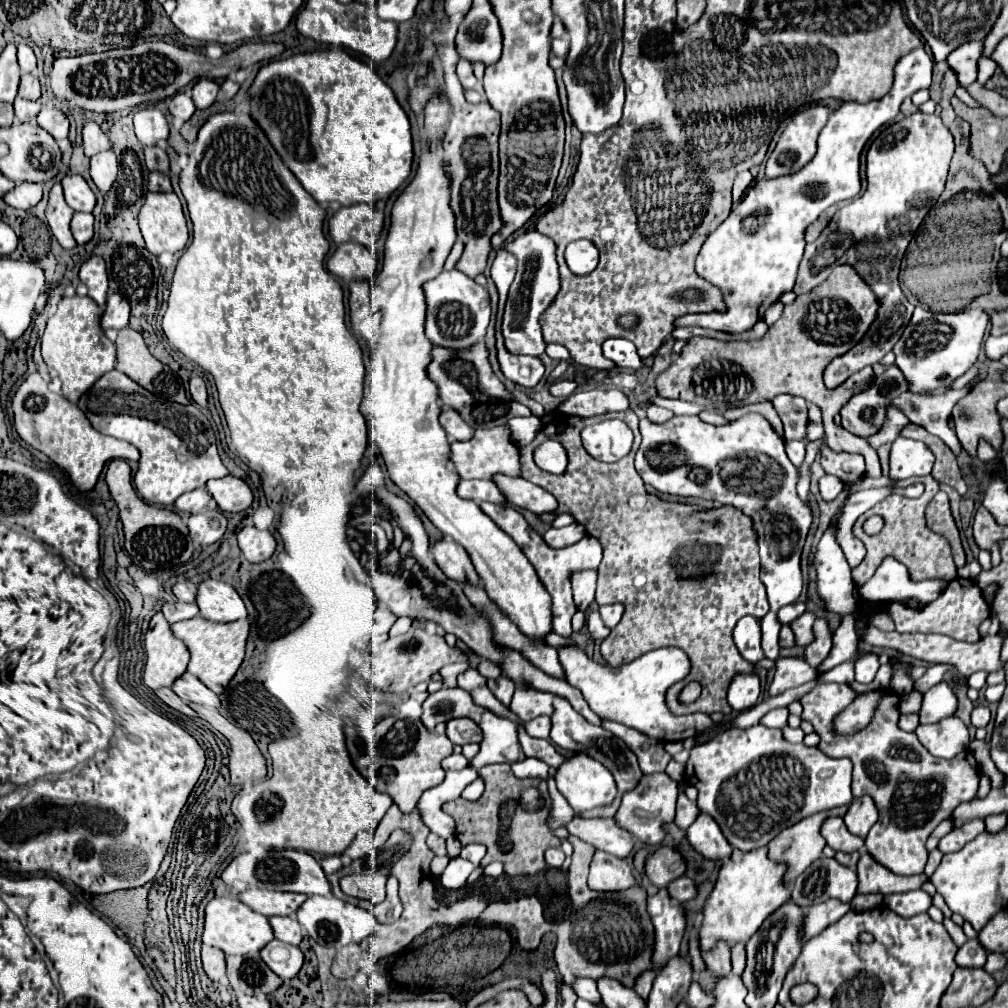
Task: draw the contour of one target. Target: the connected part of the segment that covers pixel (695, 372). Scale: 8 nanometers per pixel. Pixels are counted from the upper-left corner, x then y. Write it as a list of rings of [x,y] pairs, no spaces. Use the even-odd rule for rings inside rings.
[[[834,266],[832,276],[828,276],[814,290],[800,294],[792,304],[784,306],[784,314],[780,316],[780,320],[768,328],[766,336],[760,342],[720,342],[712,338],[690,338],[682,348],[678,362],[664,372],[664,380],[662,376],[656,380],[656,390],[664,398],[704,402],[708,404],[708,408],[730,408],[730,406],[744,406],[752,402],[764,402],[764,400],[772,400],[782,392],[802,396],[806,402],[812,402],[822,409],[828,448],[832,448],[834,452],[864,454],[865,475],[878,478],[882,476],[882,470],[880,470],[876,450],[870,448],[864,438],[858,438],[834,424],[834,414],[838,414],[839,409],[856,392],[862,392],[872,384],[872,376],[874,376],[872,368],[870,366],[862,368],[860,372],[850,376],[844,384],[836,386],[838,392],[830,392],[829,396],[828,388],[822,382],[824,366],[832,358],[848,352],[864,336],[864,332],[870,328],[874,320],[876,310],[878,310],[876,296],[860,280],[854,268]],[[678,372],[686,372],[684,384],[676,384]],[[742,372],[748,382],[746,388],[742,388]]]

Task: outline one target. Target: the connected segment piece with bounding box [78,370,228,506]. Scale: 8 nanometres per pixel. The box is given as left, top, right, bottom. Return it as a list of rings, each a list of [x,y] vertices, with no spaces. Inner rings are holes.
[[[112,370],[82,394],[78,406],[98,432],[126,440],[140,450],[140,466],[134,484],[140,498],[148,504],[170,506],[184,492],[204,488],[212,478],[228,476],[216,450],[208,410],[198,408],[196,404],[182,406],[162,400],[138,386],[126,374]],[[200,418],[206,418],[206,428],[200,426]]]

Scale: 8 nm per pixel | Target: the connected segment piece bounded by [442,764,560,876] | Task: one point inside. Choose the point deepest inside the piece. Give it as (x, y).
(516, 837)

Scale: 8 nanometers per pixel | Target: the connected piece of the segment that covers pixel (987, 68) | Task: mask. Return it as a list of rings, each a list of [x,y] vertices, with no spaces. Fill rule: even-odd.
[[[980,58],[978,60],[978,84],[984,84],[996,70],[996,62],[992,58]]]

